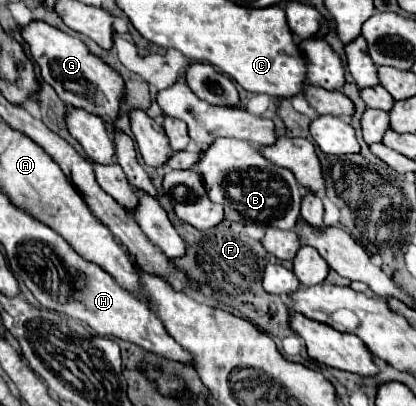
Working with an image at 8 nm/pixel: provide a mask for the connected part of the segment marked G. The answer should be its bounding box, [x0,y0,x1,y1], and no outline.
[21,21,125,121]

